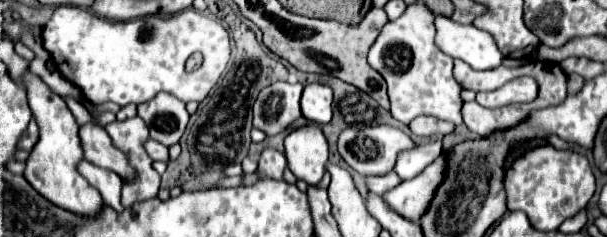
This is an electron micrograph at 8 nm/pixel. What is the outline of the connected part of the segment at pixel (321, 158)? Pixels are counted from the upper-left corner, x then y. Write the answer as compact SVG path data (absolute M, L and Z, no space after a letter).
M317 124L293 130L285 138L285 156L289 170L309 186L319 184L327 164L327 140Z

